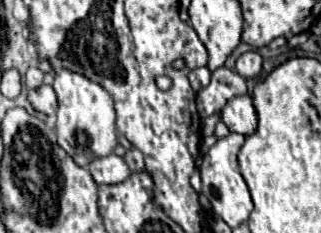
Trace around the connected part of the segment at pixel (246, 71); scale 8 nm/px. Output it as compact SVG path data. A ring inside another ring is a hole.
M249 51L249 53L243 53L237 63L235 63L235 69L241 77L245 79L257 79L263 71L263 57L257 53L257 51Z

